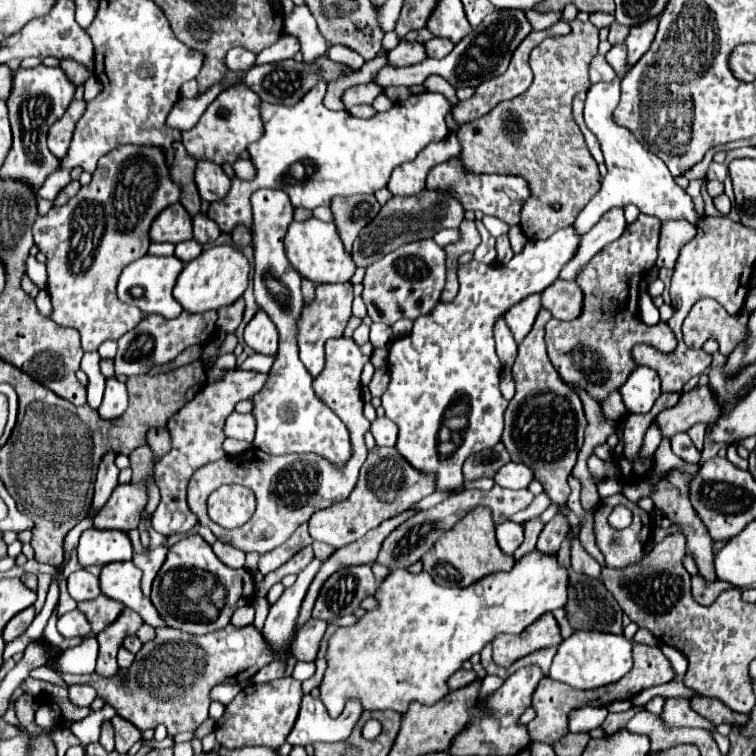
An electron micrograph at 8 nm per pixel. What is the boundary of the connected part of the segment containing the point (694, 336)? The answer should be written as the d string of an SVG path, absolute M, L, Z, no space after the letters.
M702 298L692 306L684 320L684 344L690 348L702 348L702 344L712 338L720 346L718 352L728 356L738 344L746 340L748 318L750 314L746 314L746 310L728 314L712 298Z

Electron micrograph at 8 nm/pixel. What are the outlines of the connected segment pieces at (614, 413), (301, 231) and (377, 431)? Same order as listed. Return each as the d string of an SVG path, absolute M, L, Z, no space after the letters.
M612 392L608 396L608 400L602 404L602 410L604 410L606 418L610 418L610 420L618 420L618 418L622 418L628 412L626 406L624 406L624 402L622 402L620 392Z
M308 218L304 222L292 222L286 234L286 256L290 264L300 272L302 278L310 278L314 284L322 282L348 282L356 272L352 254L344 250L334 222L322 222L318 218Z
M386 416L382 418L376 418L372 422L372 428L370 428L374 440L378 446L394 446L396 444L396 436L398 436L398 428L394 426L392 420L388 420Z

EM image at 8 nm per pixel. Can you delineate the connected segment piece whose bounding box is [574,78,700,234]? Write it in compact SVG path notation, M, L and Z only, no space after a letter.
M614 78L610 82L598 82L588 88L588 98L584 106L584 120L590 132L598 138L600 148L604 152L606 168L608 174L602 178L602 188L600 192L586 204L586 208L578 214L574 226L580 234L586 234L600 218L604 212L610 208L624 208L628 204L634 204L640 208L640 212L656 216L660 220L670 220L670 218L686 218L694 226L698 224L698 216L694 214L694 204L692 198L674 182L670 170L666 170L666 164L656 158L650 150L646 150L630 130L624 126L618 126L614 122L614 110L620 102L620 80Z

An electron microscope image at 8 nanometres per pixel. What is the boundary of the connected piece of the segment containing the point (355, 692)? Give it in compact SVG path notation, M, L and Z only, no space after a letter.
M534 548L532 552L526 552L510 572L494 572L494 574L488 574L486 578L480 578L478 582L470 584L468 588L446 588L446 586L438 586L430 574L426 572L420 572L420 574L410 574L406 570L394 570L378 588L376 592L376 600L380 602L380 608L378 610L372 610L368 612L366 616L362 616L354 626L344 626L344 628L338 628L336 634L330 638L330 644L328 644L328 654L326 654L326 660L328 660L328 668L324 672L324 678L322 678L322 684L320 684L320 698L322 702L326 704L330 716L338 716L344 708L344 702L346 698L350 696L356 696L362 700L364 708L366 710L398 710L398 712L406 712L408 710L408 704L412 700L418 700L422 704L434 704L438 702L442 696L446 696L448 692L448 686L446 686L446 680L452 676L452 672L460 670L462 668L462 662L468 660L472 654L478 654L488 642L494 640L496 634L500 632L506 632L506 634L520 634L526 626L530 626L536 618L540 618L542 614L546 612L552 612L556 608L562 608L566 606L568 602L568 572L564 566L558 564L558 556L556 554L542 554L538 548Z

